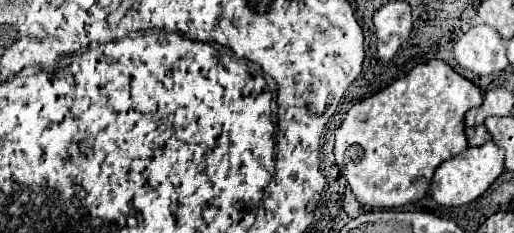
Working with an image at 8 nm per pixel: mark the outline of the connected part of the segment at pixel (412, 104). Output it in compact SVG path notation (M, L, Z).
M432 59L428 63L416 65L406 77L394 81L386 89L354 103L344 123L336 131L334 155L356 199L362 205L378 209L402 207L420 201L430 187L436 167L468 147L464 135L464 115L468 109L478 105L482 97L484 95L480 87L476 87L470 79L456 73L446 61Z

